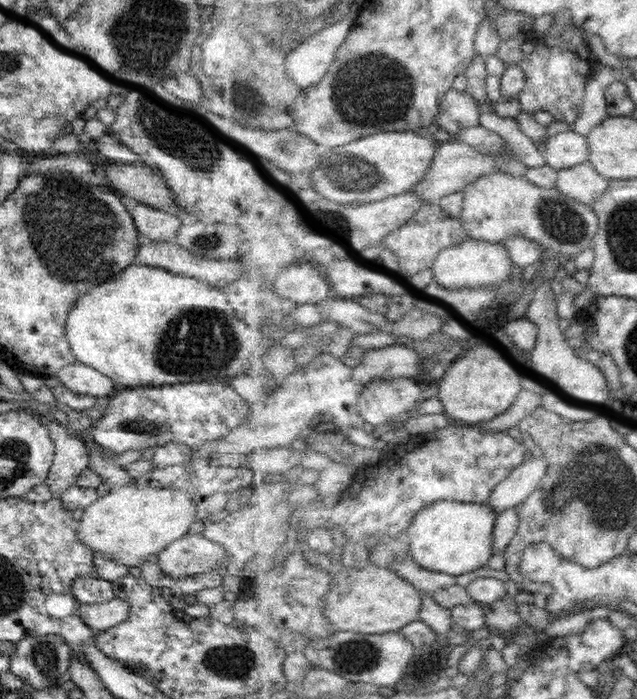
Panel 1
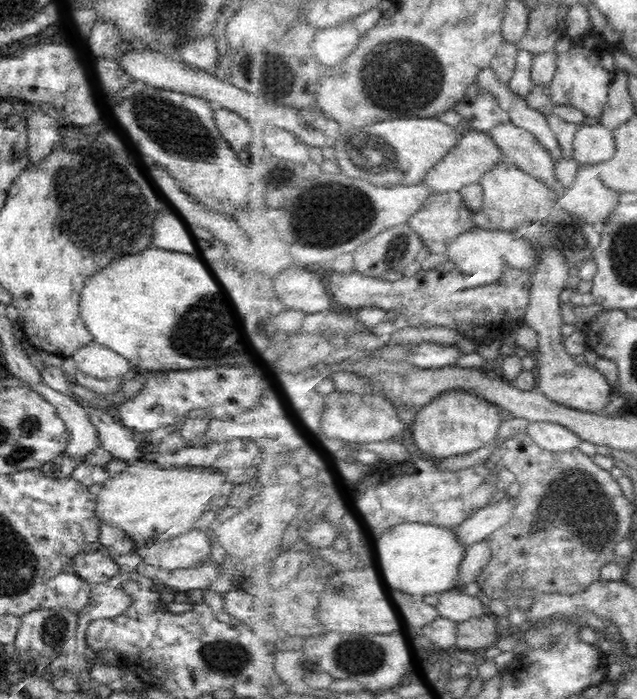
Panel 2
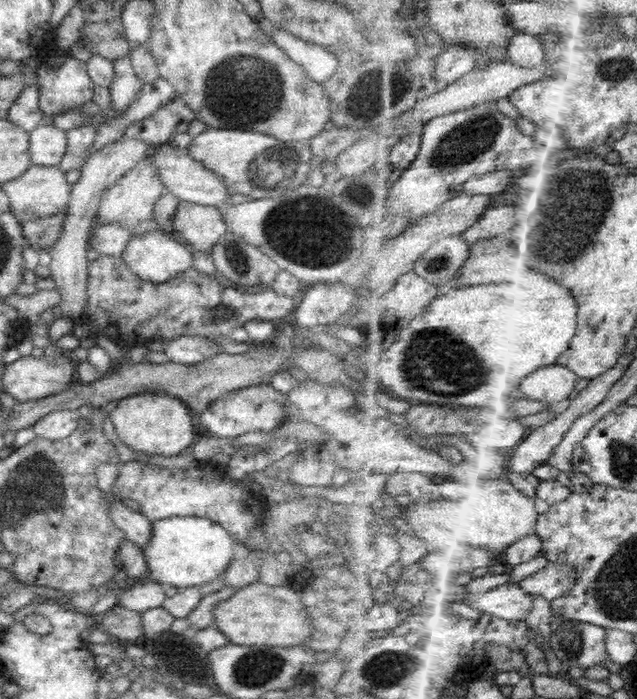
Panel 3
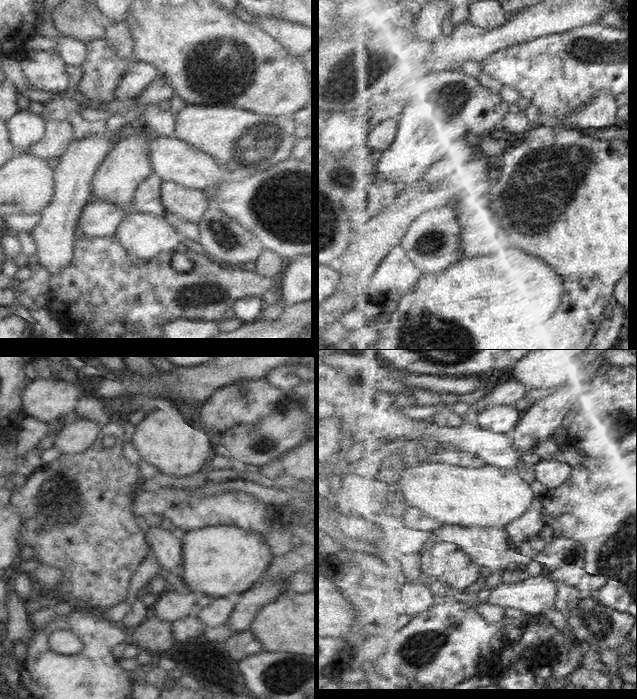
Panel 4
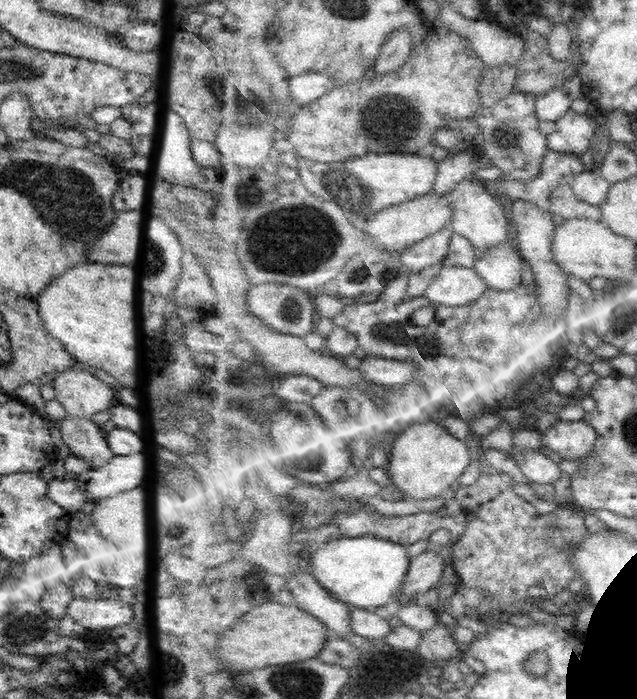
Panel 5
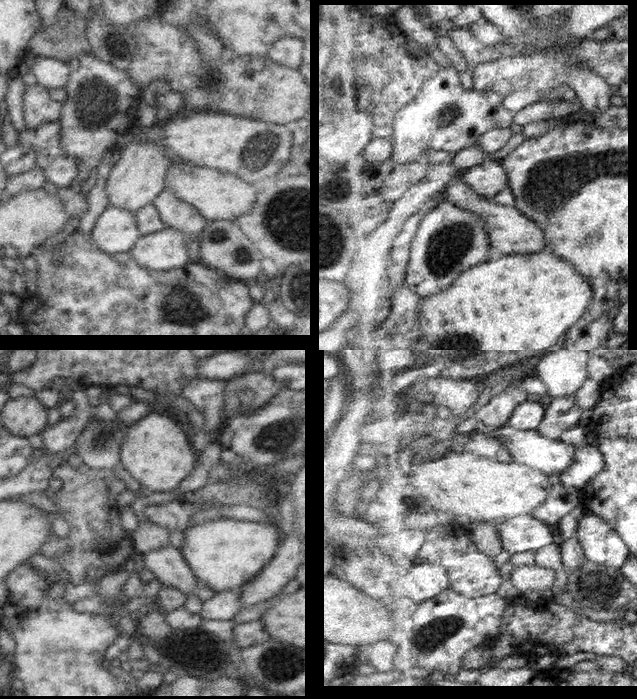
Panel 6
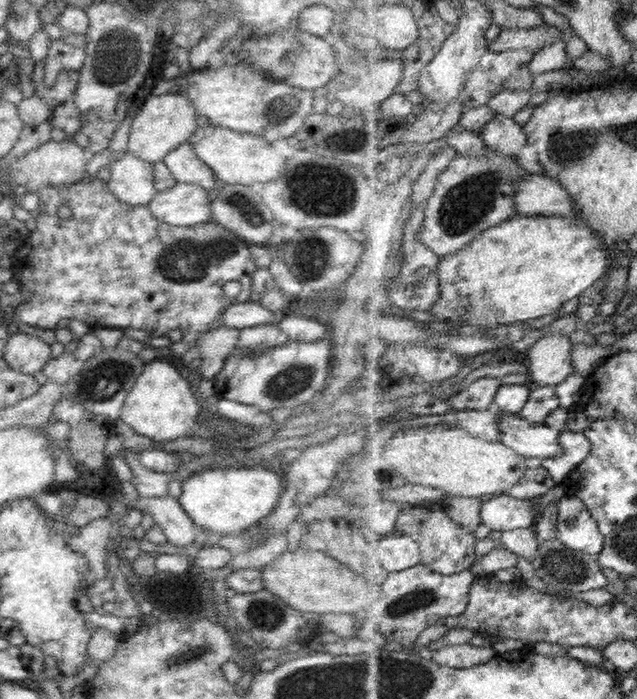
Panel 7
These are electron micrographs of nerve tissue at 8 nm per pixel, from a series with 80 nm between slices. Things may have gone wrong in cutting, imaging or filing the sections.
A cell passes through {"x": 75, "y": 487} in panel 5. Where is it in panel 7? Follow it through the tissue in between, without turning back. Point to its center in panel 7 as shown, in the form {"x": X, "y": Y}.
{"x": 576, "y": 447}

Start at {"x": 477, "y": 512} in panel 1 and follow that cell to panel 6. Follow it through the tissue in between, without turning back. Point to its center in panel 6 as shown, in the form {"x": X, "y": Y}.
{"x": 225, "y": 555}

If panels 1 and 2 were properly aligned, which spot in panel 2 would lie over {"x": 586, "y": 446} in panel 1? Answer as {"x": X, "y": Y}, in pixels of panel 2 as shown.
{"x": 565, "y": 478}

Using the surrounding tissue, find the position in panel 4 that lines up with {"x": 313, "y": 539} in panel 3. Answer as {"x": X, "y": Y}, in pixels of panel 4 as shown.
{"x": 342, "y": 525}

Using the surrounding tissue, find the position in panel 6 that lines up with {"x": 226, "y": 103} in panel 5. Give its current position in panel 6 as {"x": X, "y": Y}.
{"x": 353, "y": 99}

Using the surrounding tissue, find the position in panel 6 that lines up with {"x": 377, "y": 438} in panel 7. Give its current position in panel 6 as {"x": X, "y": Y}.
{"x": 397, "y": 467}

